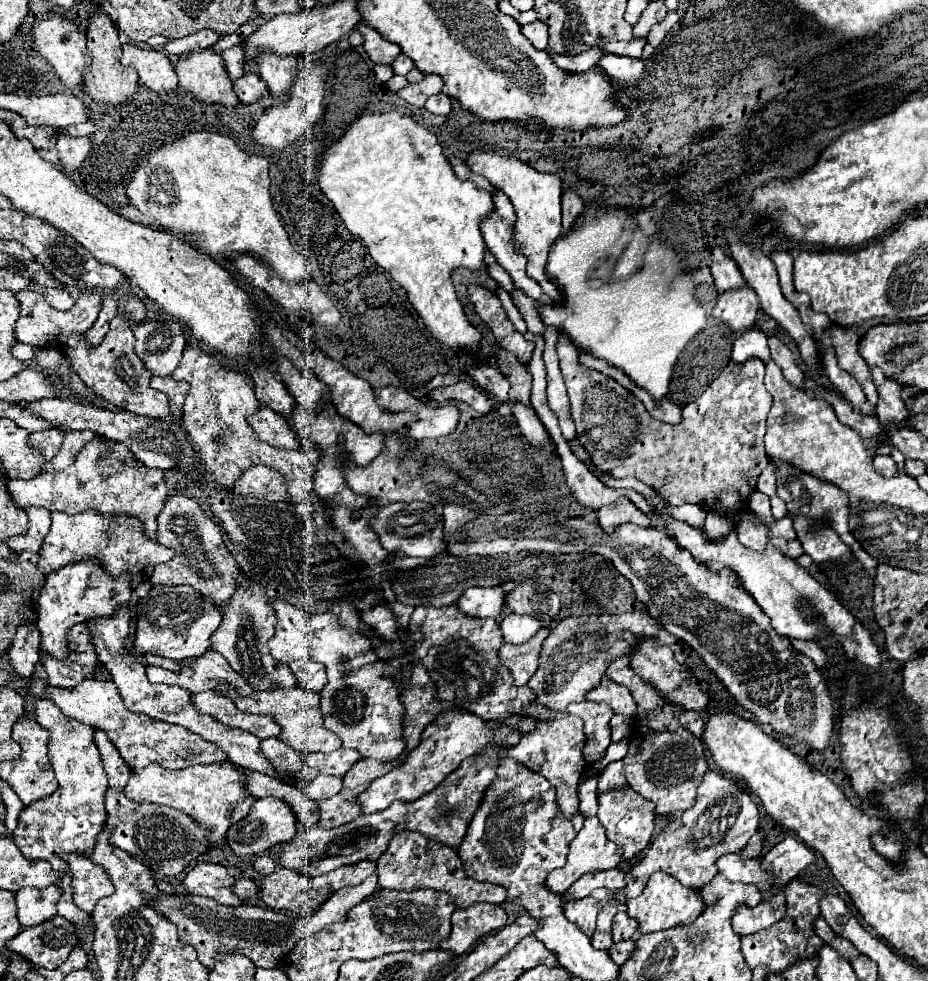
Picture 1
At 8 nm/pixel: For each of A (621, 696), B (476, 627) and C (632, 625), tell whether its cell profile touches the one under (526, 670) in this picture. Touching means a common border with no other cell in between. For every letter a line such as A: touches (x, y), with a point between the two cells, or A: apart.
A: apart
B: touches (507, 668)
C: touches (539, 656)

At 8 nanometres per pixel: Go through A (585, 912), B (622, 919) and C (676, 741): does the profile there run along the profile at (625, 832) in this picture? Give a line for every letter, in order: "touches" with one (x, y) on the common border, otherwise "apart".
A: apart
B: apart
C: touches (643, 797)

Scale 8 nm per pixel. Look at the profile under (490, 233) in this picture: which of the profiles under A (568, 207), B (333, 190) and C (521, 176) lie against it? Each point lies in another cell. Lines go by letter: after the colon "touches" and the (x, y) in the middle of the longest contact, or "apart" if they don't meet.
A: apart
B: touches (481, 221)
C: touches (520, 253)

